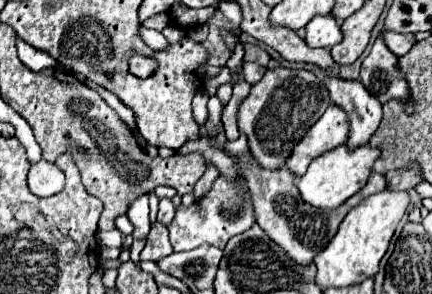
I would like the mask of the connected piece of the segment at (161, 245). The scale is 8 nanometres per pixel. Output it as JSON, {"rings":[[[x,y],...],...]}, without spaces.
{"rings":[[[154,221],[150,225],[150,233],[156,233],[156,235],[150,235],[150,241],[146,243],[144,251],[140,253],[140,259],[148,259],[148,261],[158,261],[160,257],[166,257],[172,253],[172,245],[168,241],[168,229]]]}

